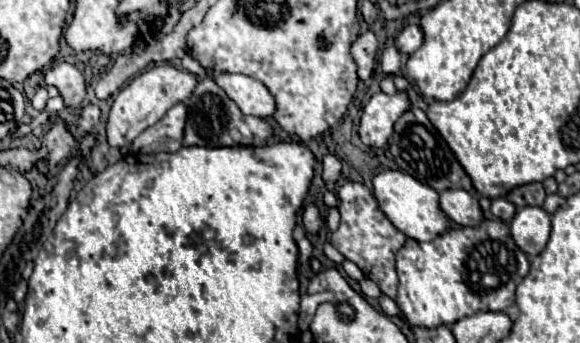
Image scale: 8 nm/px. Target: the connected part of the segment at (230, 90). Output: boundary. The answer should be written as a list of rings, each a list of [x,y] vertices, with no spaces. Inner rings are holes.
[[[220,73],[214,79],[228,93],[228,97],[242,109],[244,115],[254,115],[264,119],[274,113],[276,109],[274,97],[266,89],[266,85],[260,83],[258,79],[248,75],[232,75],[232,73]]]

